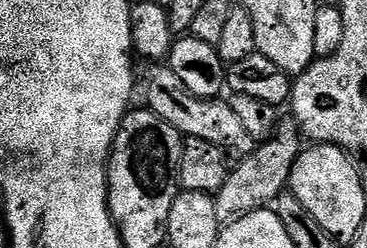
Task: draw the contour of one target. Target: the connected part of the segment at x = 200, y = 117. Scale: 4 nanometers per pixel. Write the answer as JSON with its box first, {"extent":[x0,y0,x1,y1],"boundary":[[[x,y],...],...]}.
{"extent":[145,66,258,166],"boundary":[[[153,66],[150,68],[153,69],[150,70],[149,81],[145,84],[145,96],[149,99],[146,100],[147,106],[152,112],[159,114],[163,122],[171,122],[171,126],[175,126],[175,130],[179,130],[182,137],[203,138],[203,142],[211,142],[233,166],[246,160],[257,149],[258,144],[255,138],[251,138],[251,133],[243,127],[240,118],[232,112],[228,99],[195,98],[195,94],[191,94],[187,86],[183,86],[183,82],[175,78],[175,74],[169,67]]]}

